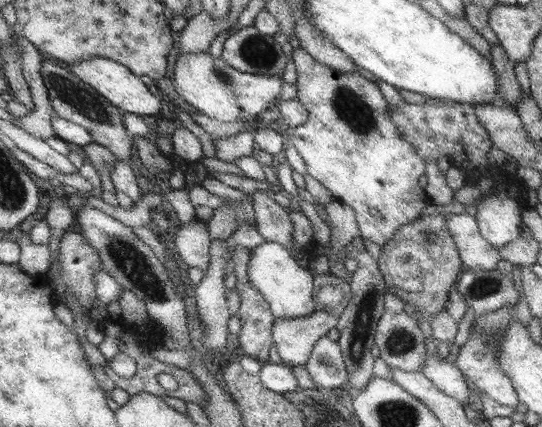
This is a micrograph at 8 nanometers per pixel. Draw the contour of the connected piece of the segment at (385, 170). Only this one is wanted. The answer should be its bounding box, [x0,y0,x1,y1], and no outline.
[285,48,431,247]

